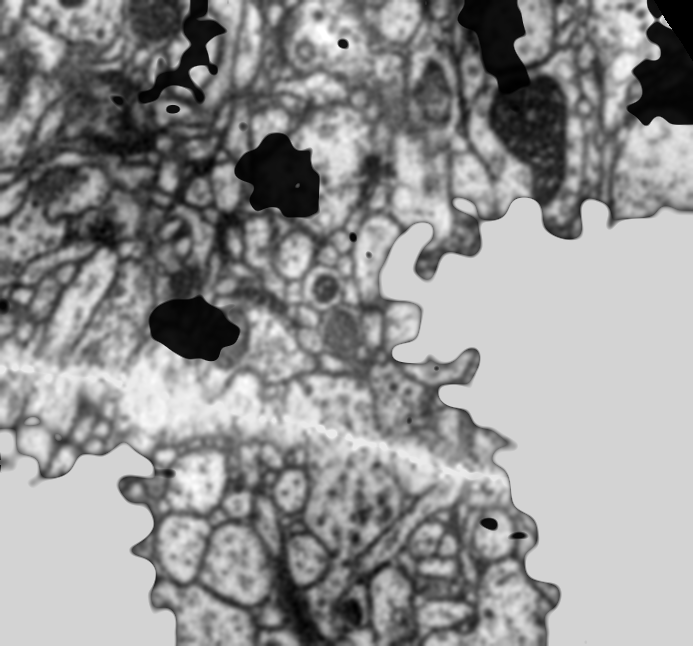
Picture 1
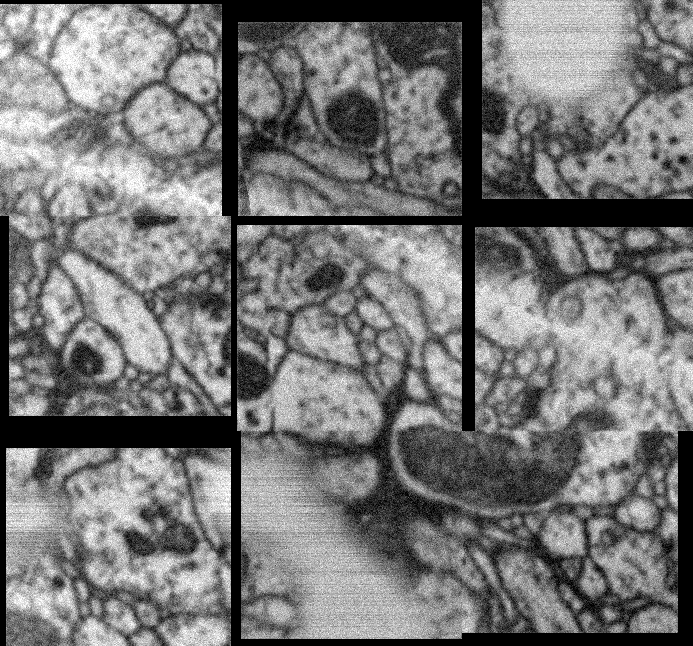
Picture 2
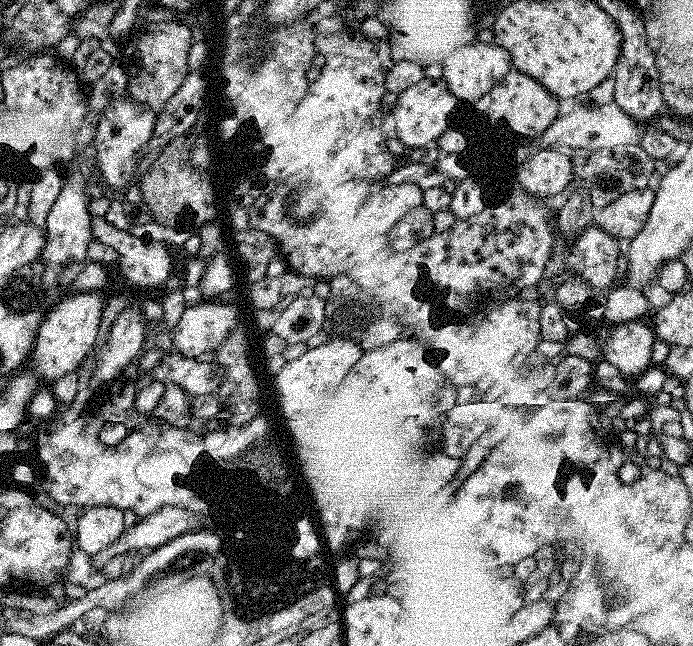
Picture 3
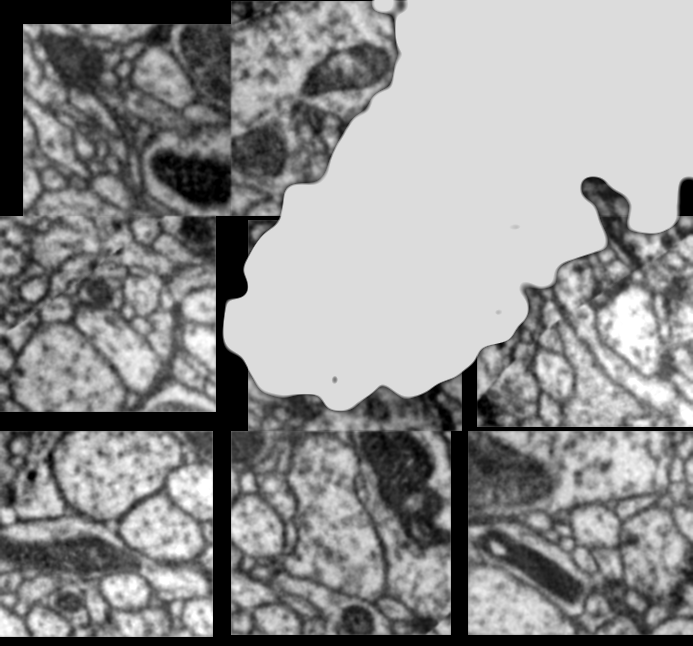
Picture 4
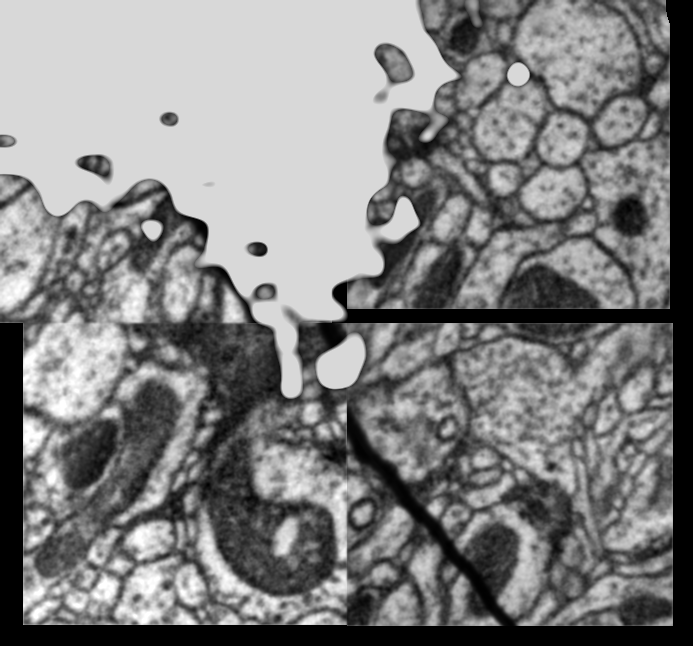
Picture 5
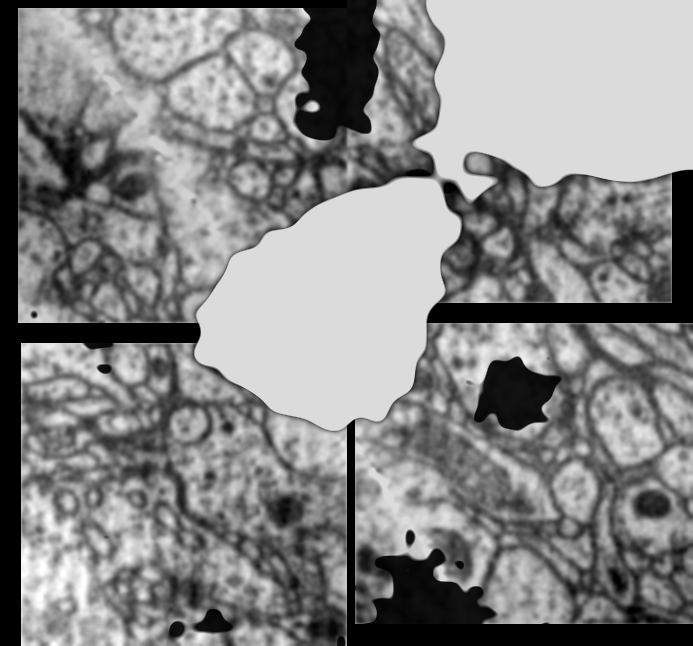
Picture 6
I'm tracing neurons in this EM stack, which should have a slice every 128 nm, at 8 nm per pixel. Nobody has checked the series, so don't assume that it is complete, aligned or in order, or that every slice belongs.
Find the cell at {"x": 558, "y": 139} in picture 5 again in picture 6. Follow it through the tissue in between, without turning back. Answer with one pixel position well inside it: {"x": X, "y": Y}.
{"x": 268, "y": 61}

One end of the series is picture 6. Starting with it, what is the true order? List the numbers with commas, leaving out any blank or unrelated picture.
6, 1, 3, 4, 2, 5

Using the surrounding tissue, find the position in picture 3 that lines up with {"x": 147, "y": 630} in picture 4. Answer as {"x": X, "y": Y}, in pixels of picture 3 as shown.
{"x": 529, "y": 210}

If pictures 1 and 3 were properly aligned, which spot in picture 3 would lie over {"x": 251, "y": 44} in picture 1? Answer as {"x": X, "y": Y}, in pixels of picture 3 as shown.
{"x": 95, "y": 375}

